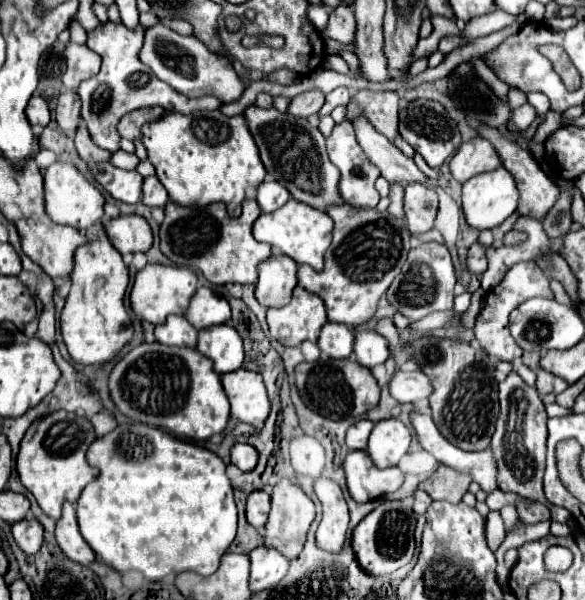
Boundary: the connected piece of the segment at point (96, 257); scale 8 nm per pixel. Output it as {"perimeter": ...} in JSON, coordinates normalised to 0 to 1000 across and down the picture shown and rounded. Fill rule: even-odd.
{"perimeter":[[[171,382],[164,398],[154,398],[150,408],[137,408],[126,418],[123,478],[103,522],[103,552],[123,598],[140,608],[174,608],[226,565],[229,548],[212,515],[215,478],[219,445],[212,442],[209,425],[185,402],[181,385]]]}

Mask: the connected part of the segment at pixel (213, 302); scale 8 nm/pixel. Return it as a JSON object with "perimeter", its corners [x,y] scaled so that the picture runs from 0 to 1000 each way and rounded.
{"perimeter":[[[342,478],[325,498],[318,532],[335,548],[393,538],[393,508],[379,492],[366,488],[359,478]]]}

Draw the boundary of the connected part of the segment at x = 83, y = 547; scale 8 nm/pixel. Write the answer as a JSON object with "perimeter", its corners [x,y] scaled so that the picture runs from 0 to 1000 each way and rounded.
{"perimeter":[[[113,835],[113,842],[106,845],[106,862],[96,868],[96,902],[103,908],[103,915],[126,935],[150,942],[164,932],[161,918],[154,915],[154,908],[144,902],[144,895],[133,885],[133,872],[130,872],[130,852],[126,842]]]}

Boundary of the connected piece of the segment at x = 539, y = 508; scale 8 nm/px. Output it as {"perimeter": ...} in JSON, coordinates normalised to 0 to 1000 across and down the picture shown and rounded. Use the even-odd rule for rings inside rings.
{"perimeter":[[[896,832],[889,838],[882,838],[882,852],[885,852],[885,862],[906,875],[906,872],[923,872],[923,868],[933,868],[940,862],[940,852],[933,842],[920,838],[920,835],[906,835],[906,832]]]}

